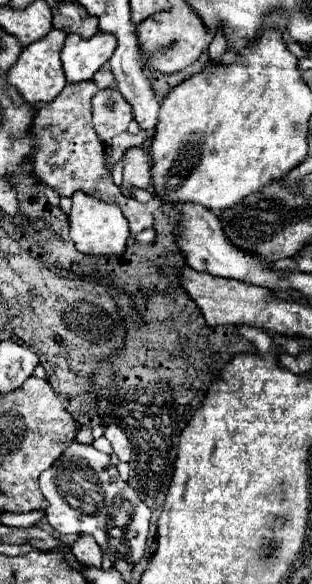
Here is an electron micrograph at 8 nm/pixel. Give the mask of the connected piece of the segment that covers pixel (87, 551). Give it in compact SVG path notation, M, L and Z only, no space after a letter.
M86 534L80 536L72 546L72 552L78 558L78 562L84 566L98 568L102 564L102 550L96 544L96 540L92 540L92 536L86 536Z

